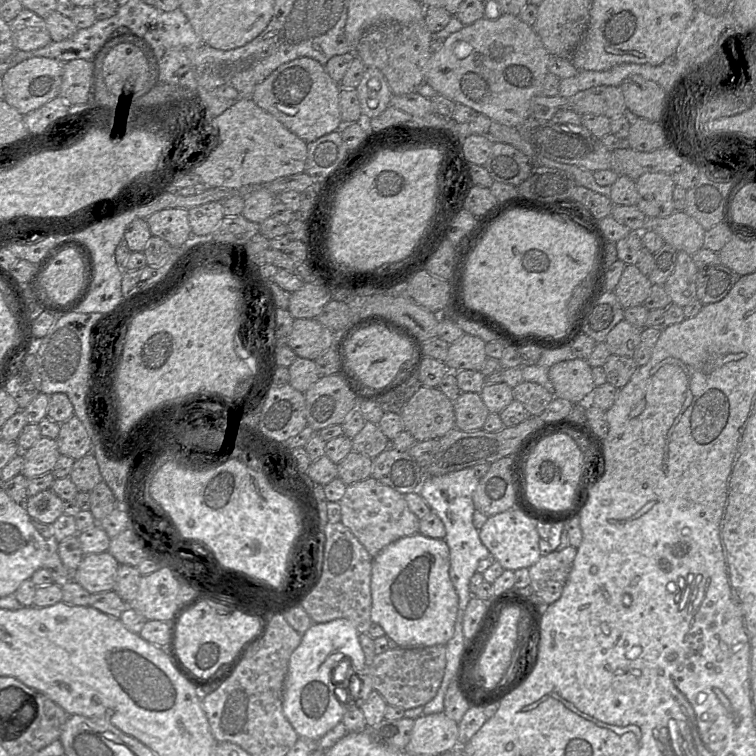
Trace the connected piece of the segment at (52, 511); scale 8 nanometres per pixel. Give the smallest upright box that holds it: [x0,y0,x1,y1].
[25,488,64,524]

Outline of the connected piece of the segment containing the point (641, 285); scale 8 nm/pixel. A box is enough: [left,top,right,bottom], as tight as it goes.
[614,265,652,308]

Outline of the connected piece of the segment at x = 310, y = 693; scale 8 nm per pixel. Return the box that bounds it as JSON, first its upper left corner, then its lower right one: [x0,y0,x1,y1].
[283,618,366,741]

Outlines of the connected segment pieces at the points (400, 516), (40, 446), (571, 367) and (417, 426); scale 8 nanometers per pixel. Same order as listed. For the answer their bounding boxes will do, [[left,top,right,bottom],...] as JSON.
[[339,476,420,557],[21,436,60,479],[549,358,596,404],[400,386,455,441]]

